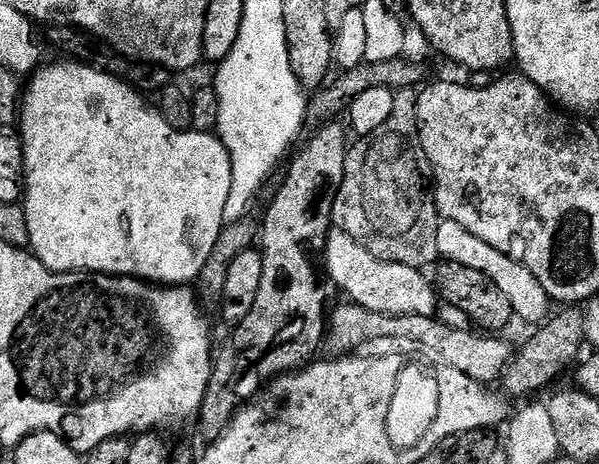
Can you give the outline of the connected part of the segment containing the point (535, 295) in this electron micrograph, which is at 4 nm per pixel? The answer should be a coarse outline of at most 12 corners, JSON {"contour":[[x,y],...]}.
{"contour":[[440,221],[440,259],[477,268],[505,292],[518,321],[547,321],[553,306],[522,262]]}

